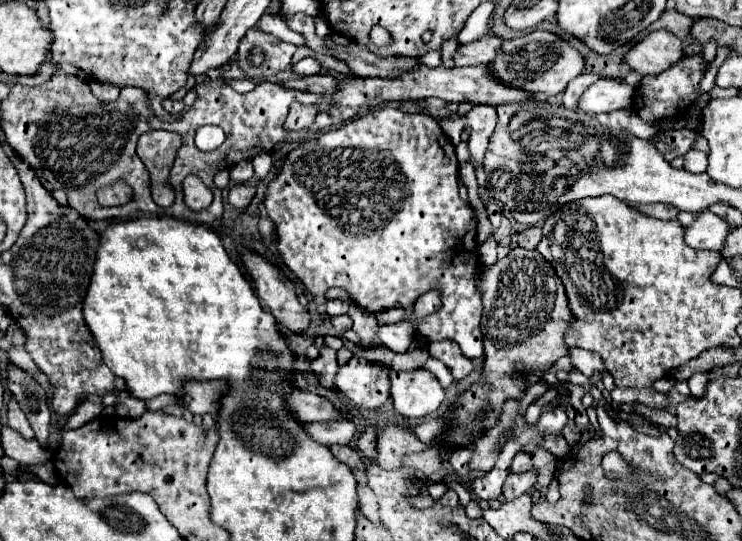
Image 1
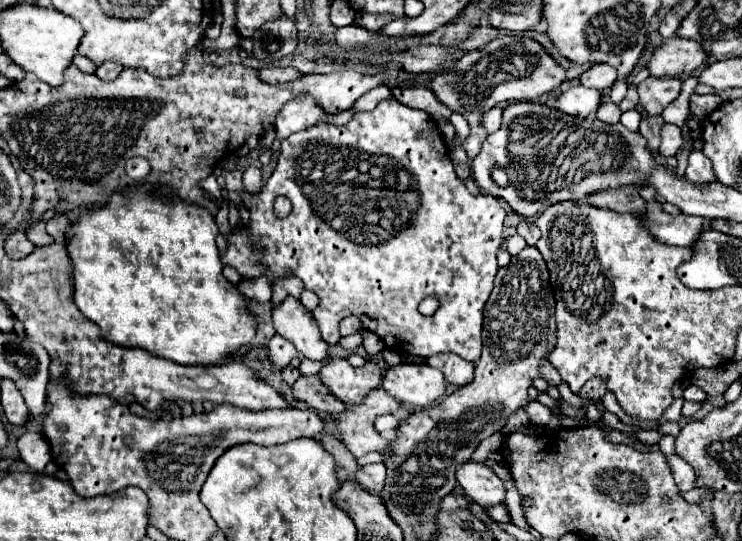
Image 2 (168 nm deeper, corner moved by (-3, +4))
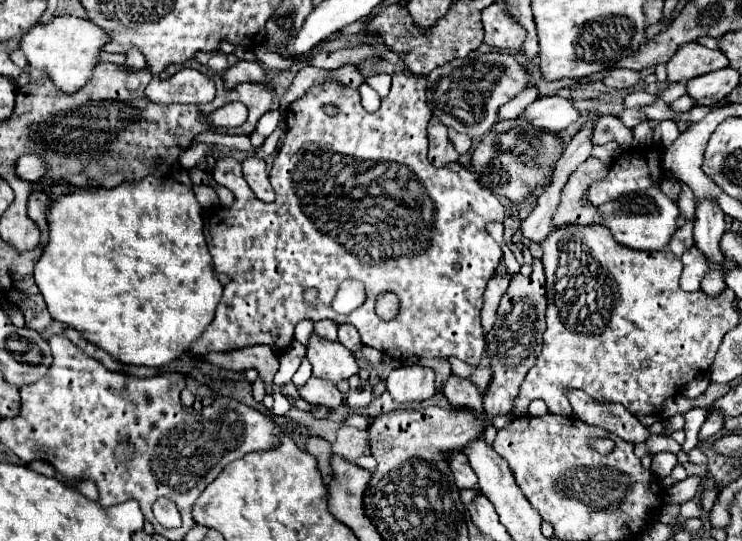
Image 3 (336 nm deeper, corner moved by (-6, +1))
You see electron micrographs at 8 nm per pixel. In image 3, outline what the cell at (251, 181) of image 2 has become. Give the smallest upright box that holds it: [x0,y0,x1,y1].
[243,157,275,201]

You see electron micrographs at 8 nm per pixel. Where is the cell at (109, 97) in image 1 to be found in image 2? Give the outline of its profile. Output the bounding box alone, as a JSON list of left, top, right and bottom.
[96,62,126,82]

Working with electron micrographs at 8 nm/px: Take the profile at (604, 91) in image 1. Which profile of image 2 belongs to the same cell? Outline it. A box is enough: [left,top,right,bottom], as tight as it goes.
[552,86,600,118]

